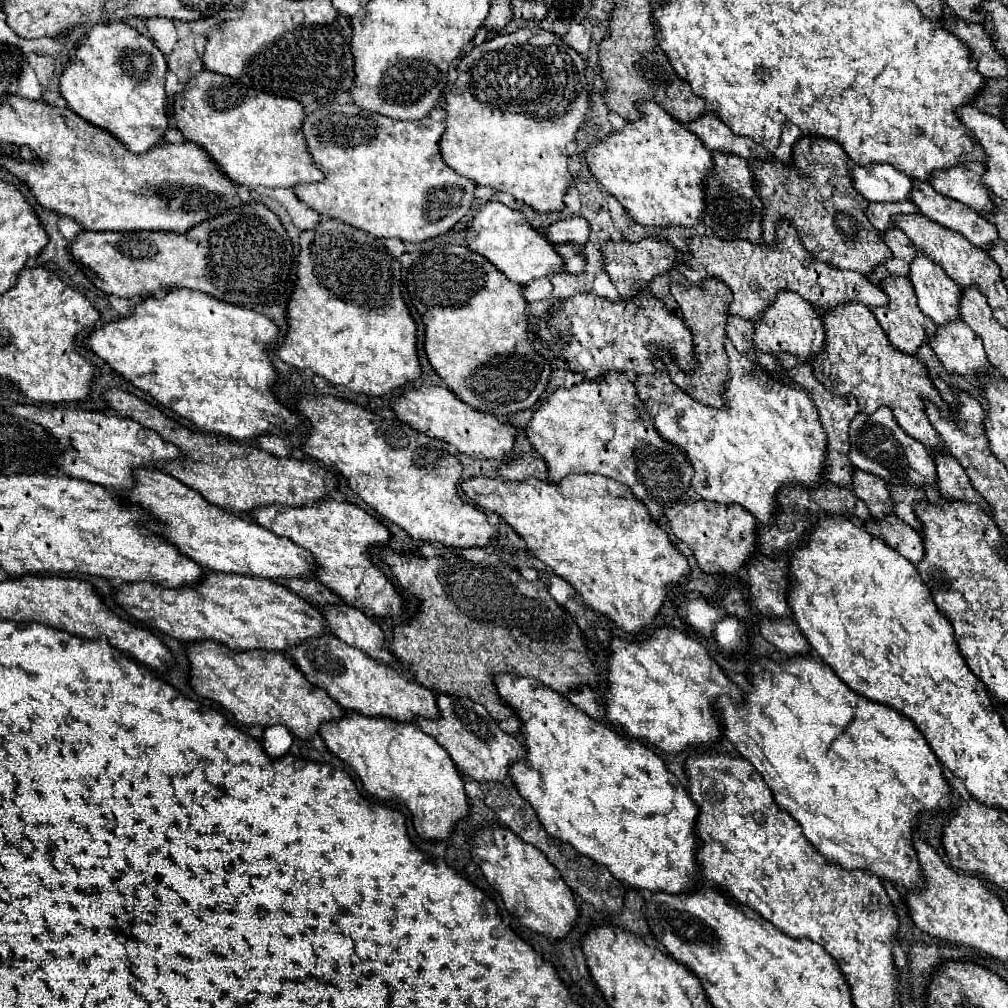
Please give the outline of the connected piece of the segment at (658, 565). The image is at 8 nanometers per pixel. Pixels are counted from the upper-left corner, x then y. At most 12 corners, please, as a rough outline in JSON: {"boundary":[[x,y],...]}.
{"boundary":[[472,476],[582,602],[652,624],[686,558],[622,482]]}

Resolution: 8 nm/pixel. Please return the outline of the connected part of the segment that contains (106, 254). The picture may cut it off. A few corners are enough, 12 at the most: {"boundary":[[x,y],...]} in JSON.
{"boundary":[[262,202],[186,234],[90,232],[104,294],[190,288],[284,304],[292,242]]}

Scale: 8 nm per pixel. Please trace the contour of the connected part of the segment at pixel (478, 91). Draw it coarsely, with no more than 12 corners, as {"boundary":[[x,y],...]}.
{"boundary":[[540,28],[474,46],[444,162],[536,212],[576,178],[584,58]]}

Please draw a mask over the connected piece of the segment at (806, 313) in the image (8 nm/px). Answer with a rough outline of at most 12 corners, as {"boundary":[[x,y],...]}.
{"boundary":[[798,294],[754,320],[754,348],[798,364],[824,348],[822,320]]}

